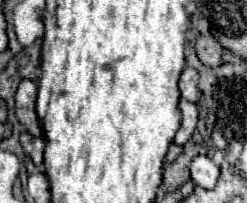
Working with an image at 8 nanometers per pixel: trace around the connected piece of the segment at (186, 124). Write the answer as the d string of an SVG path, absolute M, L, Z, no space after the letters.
M181 98L179 100L179 112L181 112L181 126L179 126L173 142L183 146L191 138L191 134L193 134L193 130L197 126L197 106Z

